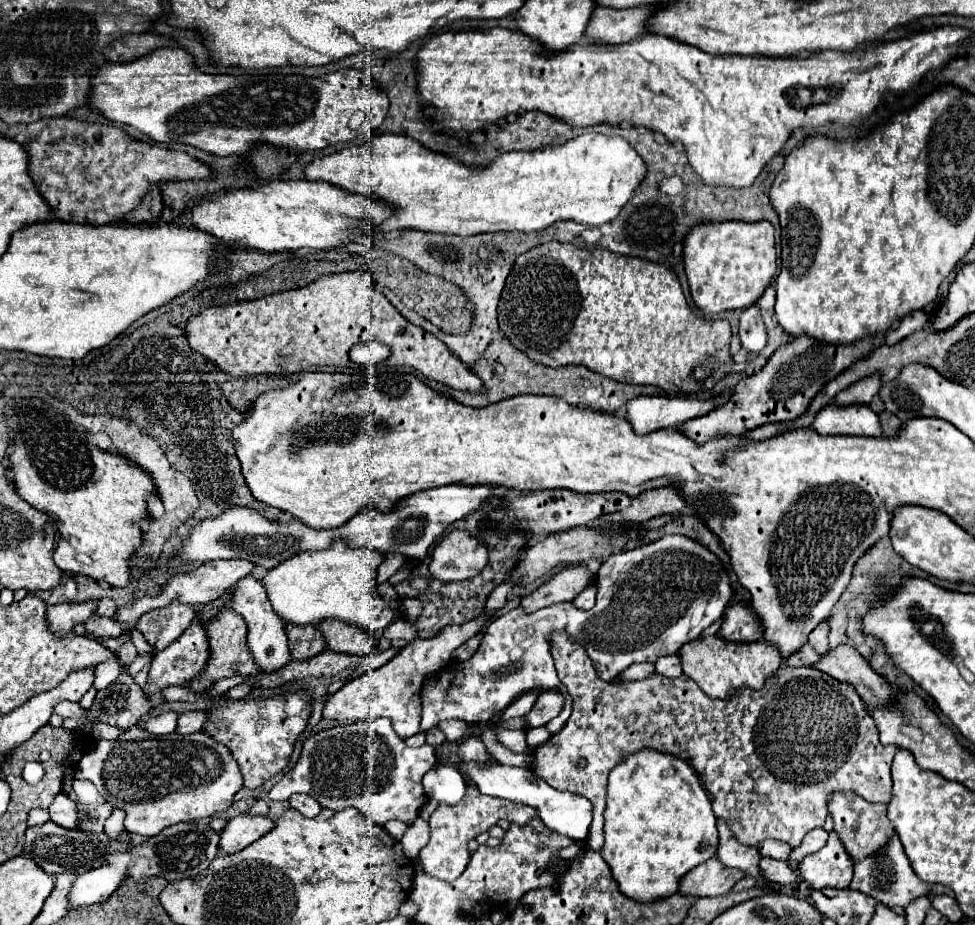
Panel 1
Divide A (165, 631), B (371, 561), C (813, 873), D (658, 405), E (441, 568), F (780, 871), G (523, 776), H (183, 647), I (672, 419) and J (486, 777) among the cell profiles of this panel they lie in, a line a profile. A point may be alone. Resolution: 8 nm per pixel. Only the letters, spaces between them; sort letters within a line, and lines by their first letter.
A
B
C
D I
E
F
G J
H

